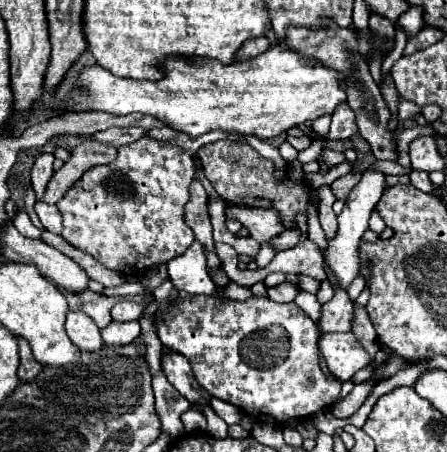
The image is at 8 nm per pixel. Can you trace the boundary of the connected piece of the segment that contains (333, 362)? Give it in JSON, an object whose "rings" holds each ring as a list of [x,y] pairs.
{"rings":[[[332,332],[320,336],[320,352],[328,370],[338,380],[350,380],[356,370],[362,370],[370,358],[362,346],[358,346],[352,332]]]}

